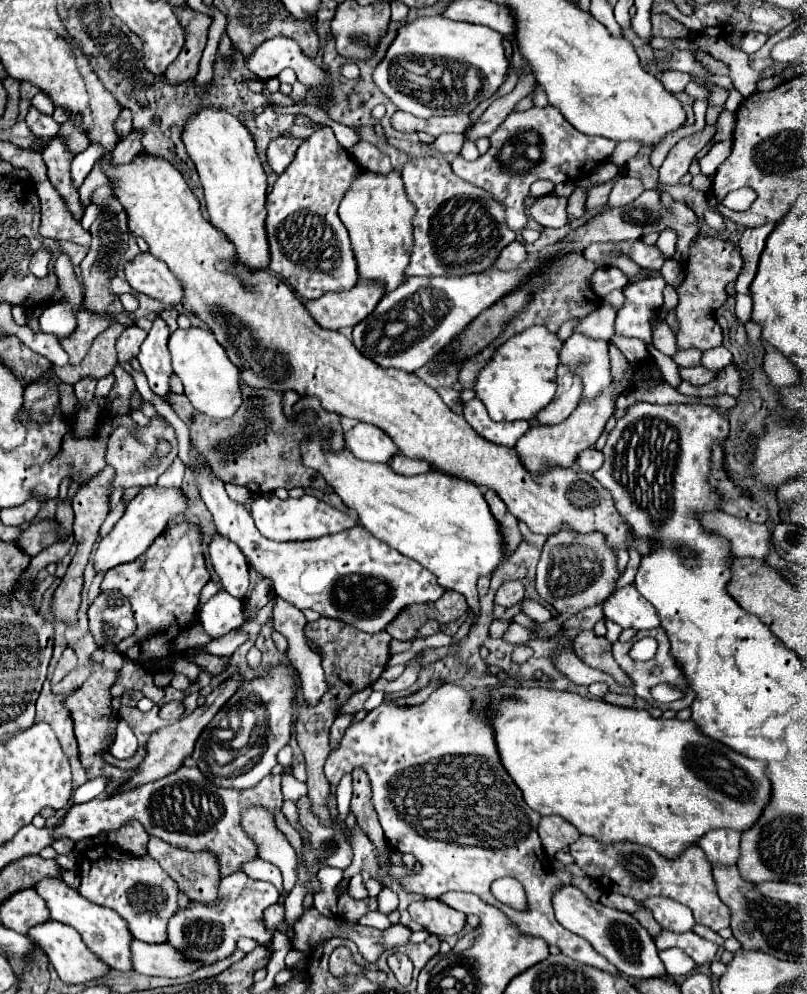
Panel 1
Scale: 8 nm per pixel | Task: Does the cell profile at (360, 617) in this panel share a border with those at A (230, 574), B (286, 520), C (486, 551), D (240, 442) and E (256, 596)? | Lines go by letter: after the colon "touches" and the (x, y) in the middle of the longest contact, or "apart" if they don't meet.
A: touches (238, 547)
B: touches (294, 541)
C: touches (403, 554)
D: touches (208, 463)
E: touches (271, 584)

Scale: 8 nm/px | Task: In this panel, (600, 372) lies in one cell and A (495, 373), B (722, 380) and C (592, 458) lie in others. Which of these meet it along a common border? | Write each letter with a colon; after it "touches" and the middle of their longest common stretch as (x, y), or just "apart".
A: touches (559, 351)
B: apart
C: apart

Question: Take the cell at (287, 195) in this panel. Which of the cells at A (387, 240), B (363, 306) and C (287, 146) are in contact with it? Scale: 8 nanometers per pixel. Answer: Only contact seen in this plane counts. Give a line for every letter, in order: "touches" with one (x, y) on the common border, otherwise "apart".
A: touches (346, 226)
B: touches (331, 291)
C: touches (293, 157)

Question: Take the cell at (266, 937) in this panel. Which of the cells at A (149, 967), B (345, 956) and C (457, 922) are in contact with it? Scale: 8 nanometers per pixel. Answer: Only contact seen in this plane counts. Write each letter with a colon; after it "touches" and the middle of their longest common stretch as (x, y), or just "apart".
A: touches (183, 954)
B: apart
C: apart

